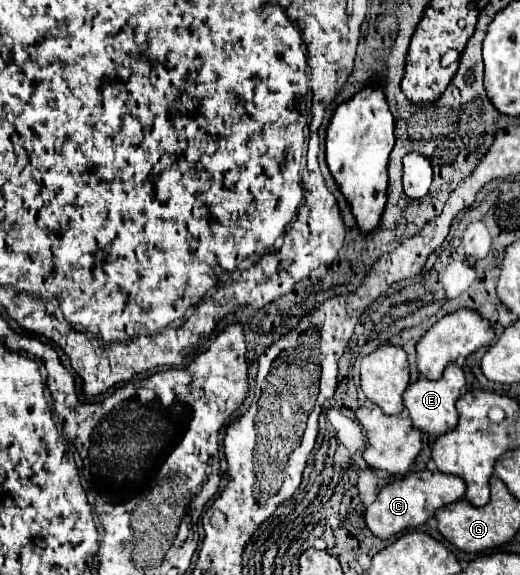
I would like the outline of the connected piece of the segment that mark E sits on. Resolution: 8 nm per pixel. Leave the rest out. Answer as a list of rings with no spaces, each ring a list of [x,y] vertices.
[[[447,364],[445,372],[439,380],[427,380],[421,376],[417,382],[409,384],[403,394],[403,402],[411,414],[413,426],[419,428],[421,432],[429,432],[429,434],[437,434],[437,436],[453,430],[457,426],[457,418],[459,418],[455,402],[461,396],[463,386],[465,386],[465,374],[457,364]]]

